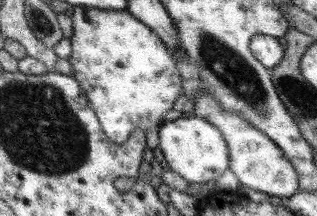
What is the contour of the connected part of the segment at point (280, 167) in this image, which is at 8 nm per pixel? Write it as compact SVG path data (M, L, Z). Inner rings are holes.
M205 92L197 94L193 102L196 115L206 118L211 124L217 126L226 140L230 160L228 168L238 176L241 185L278 198L289 198L300 190L295 167L269 136L256 129L242 116L222 109L219 101L213 100L211 94Z

